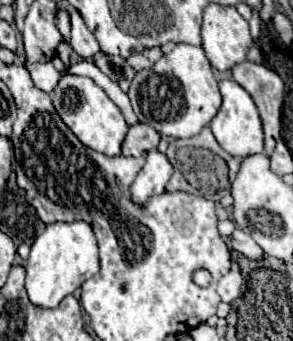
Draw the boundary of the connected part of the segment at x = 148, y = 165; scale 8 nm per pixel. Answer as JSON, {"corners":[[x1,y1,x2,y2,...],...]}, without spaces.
{"corners":[[150,151,134,185,130,185,130,199,136,205,146,205,152,195,160,195,172,177,172,165,164,153]]}

